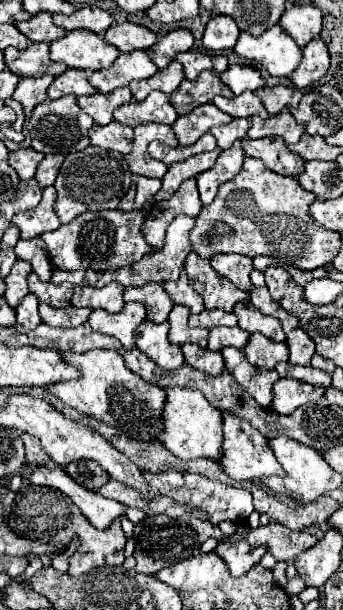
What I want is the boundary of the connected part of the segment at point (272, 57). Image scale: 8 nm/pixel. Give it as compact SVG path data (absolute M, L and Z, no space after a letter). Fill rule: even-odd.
M278 25L264 31L260 37L240 33L234 51L244 59L256 61L274 77L290 77L302 59L302 49Z

